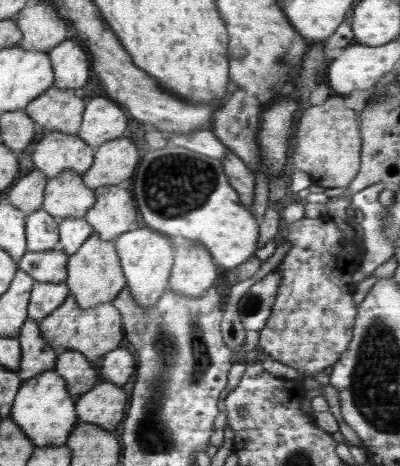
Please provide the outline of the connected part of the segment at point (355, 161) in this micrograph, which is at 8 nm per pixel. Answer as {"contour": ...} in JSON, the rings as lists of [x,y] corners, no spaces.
{"contour":[[[338,95],[329,96],[324,104],[311,106],[297,119],[296,128],[291,140],[291,147],[294,151],[290,155],[290,159],[298,170],[310,175],[312,184],[317,184],[322,186],[322,188],[347,187],[360,170],[361,142],[356,113],[347,108],[344,100],[338,98]]]}

